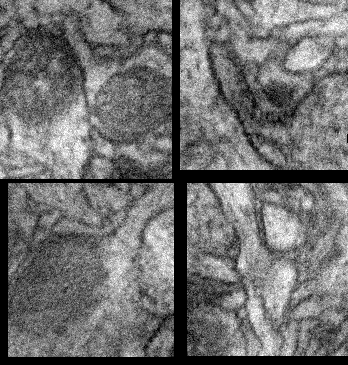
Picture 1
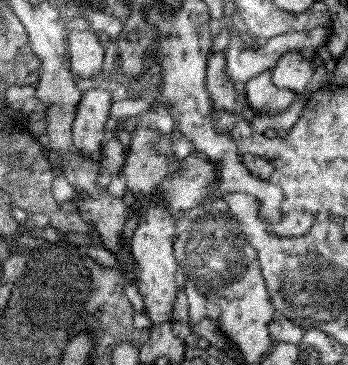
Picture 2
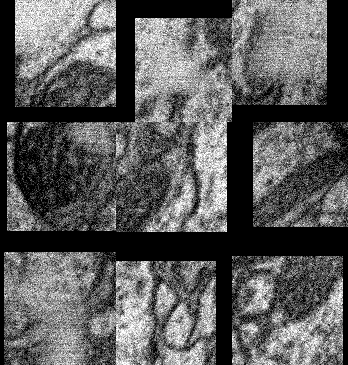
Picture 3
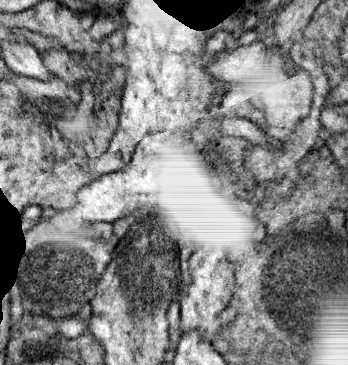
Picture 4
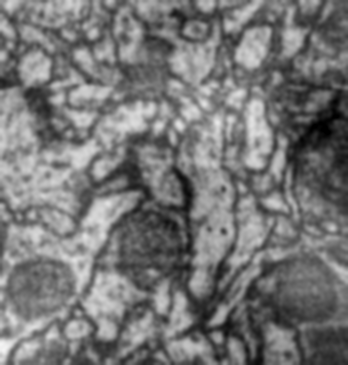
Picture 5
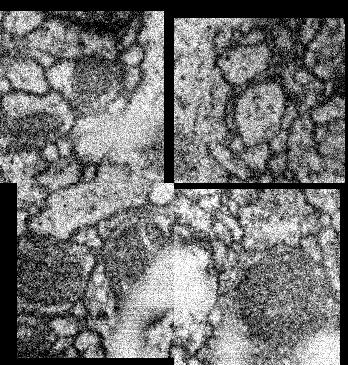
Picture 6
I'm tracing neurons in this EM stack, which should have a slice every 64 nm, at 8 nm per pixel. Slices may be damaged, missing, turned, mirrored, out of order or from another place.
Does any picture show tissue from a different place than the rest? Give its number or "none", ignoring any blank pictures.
3

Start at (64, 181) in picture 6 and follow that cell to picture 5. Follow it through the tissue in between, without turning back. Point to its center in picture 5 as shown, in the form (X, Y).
(106, 167)

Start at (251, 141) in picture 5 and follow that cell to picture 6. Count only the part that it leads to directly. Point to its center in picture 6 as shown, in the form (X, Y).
(259, 110)

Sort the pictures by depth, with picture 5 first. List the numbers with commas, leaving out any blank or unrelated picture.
5, 2, 1, 4, 6

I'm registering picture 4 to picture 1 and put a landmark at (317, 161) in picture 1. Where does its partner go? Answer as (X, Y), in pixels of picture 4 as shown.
(26, 167)

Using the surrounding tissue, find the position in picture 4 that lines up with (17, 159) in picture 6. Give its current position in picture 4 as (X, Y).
(25, 142)

